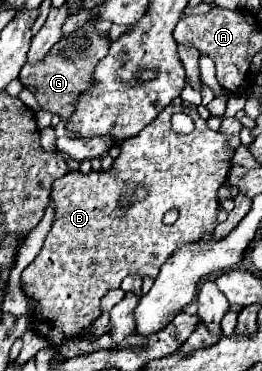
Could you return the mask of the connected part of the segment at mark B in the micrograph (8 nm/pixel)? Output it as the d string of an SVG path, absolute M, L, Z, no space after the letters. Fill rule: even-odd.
M167 106L167 108L161 112L161 116L157 116L157 120L151 122L147 128L143 128L135 138L123 140L123 144L121 144L121 154L119 154L119 158L113 162L113 166L111 166L109 170L91 170L89 174L81 174L79 170L71 170L71 172L67 172L67 176L63 176L63 178L59 178L59 180L53 182L53 188L51 188L51 200L55 202L55 222L53 222L53 228L51 228L51 232L49 232L49 236L47 236L47 240L45 240L45 244L43 244L39 256L37 256L37 258L23 270L23 274L21 274L21 284L23 284L25 294L37 302L37 306L35 306L35 310L33 310L33 314L31 314L31 330L33 330L35 334L43 336L45 340L49 340L53 346L59 346L59 344L63 344L65 340L71 340L71 338L85 338L85 336L89 336L89 334L91 334L91 326L93 326L93 322L95 322L97 318L91 318L91 320L89 320L89 318L79 318L79 316L97 314L97 312L99 312L99 316L101 316L101 298L103 298L109 290L119 288L125 276L129 276L129 274L139 274L139 276L157 278L161 266L167 262L167 258L171 256L171 252L173 252L175 248L181 248L181 246L185 246L185 244L189 244L189 242L199 240L201 236L213 232L215 226L219 224L219 222L217 222L217 212L219 212L219 196L217 196L217 190L219 190L219 188L227 182L227 178L229 178L231 158L233 158L235 150L227 144L225 136L223 136L221 132L211 130L211 128L207 126L207 120L203 120L195 110L191 110L191 118L195 120L195 130L193 130L191 134L177 134L177 132L173 132L173 130L171 130L171 116L177 114L177 112L187 112L187 110L185 110L183 106ZM141 186L147 188L147 196L145 196L143 200L131 200L131 194L133 194L137 188L141 188ZM171 208L177 208L177 210L179 210L179 220L177 220L175 224L171 224L171 226L165 226L165 224L163 224L163 214L165 214L167 210L171 210Z

